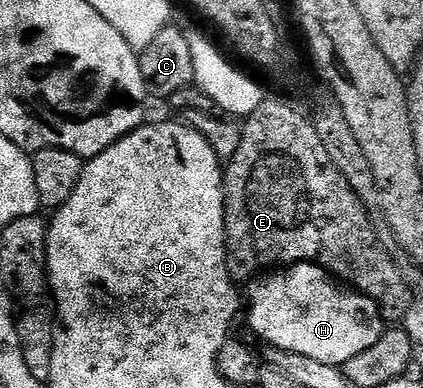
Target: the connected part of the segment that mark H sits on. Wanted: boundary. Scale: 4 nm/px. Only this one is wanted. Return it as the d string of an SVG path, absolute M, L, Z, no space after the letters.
M303 263L281 271L270 271L259 276L250 287L250 329L256 336L263 337L267 346L308 355L312 359L320 359L320 363L341 367L352 359L352 355L368 351L368 347L372 347L384 332L384 318L378 304L363 293L343 287L319 265Z

